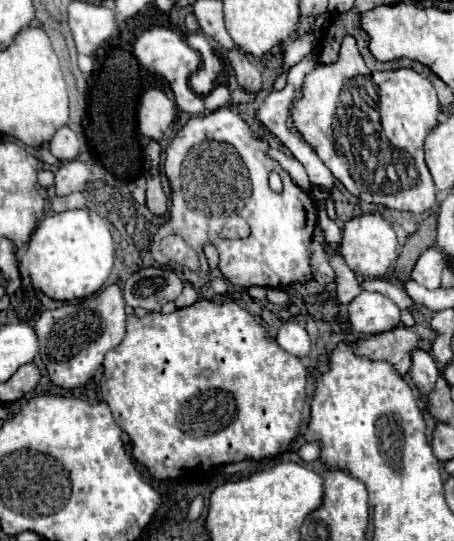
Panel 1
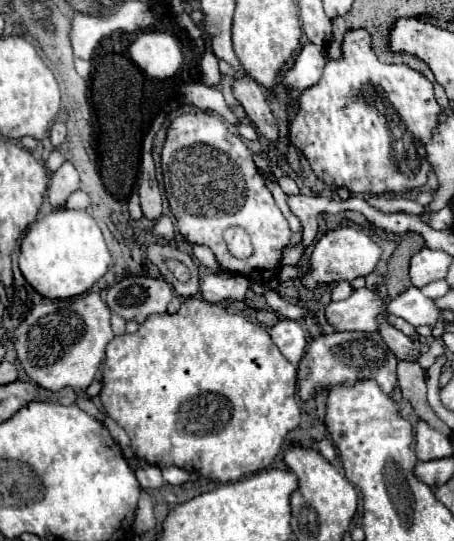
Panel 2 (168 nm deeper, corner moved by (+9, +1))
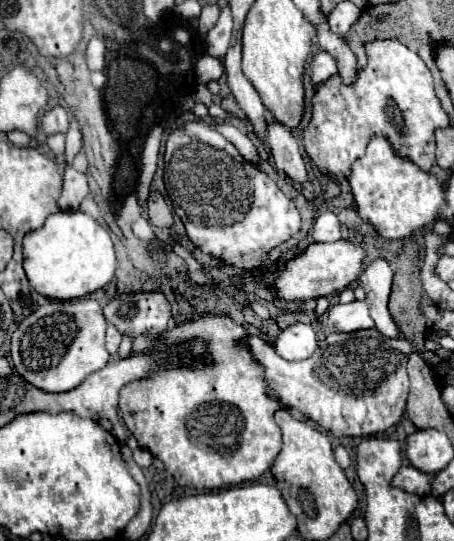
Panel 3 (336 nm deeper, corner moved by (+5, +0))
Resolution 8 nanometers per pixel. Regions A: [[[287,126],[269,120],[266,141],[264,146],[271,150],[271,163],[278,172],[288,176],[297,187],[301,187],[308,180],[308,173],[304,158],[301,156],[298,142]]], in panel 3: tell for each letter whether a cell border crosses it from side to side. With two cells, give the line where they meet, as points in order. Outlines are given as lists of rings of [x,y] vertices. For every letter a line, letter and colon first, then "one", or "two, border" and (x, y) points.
A: one

